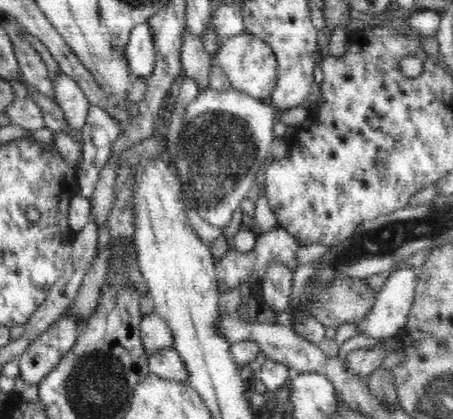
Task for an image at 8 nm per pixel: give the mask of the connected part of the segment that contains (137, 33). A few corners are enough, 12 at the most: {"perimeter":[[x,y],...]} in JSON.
{"perimeter":[[149,21],[131,31],[125,59],[133,76],[147,77],[156,64]]}

